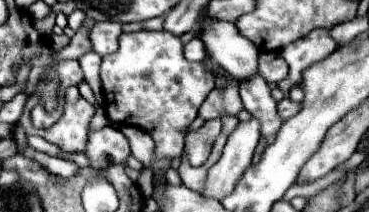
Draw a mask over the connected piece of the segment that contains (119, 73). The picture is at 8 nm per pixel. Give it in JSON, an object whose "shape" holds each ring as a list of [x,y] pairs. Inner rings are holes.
{"shape":[[[138,31],[138,33],[122,33],[120,47],[116,53],[102,57],[100,67],[102,91],[104,91],[104,109],[110,121],[118,125],[134,125],[152,135],[156,143],[156,151],[162,157],[180,157],[184,147],[184,133],[190,123],[196,119],[200,105],[206,95],[214,89],[214,71],[206,69],[204,63],[190,63],[182,55],[182,43],[178,35],[170,31]]]}

